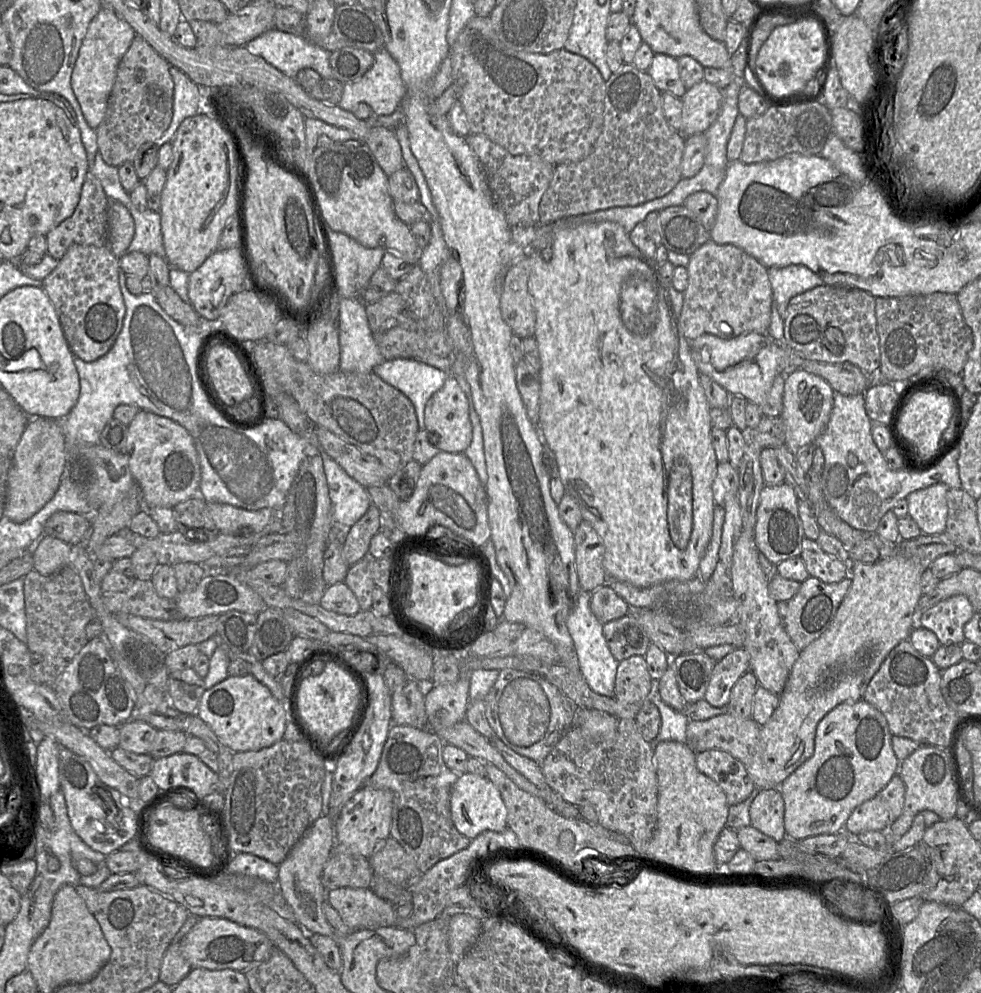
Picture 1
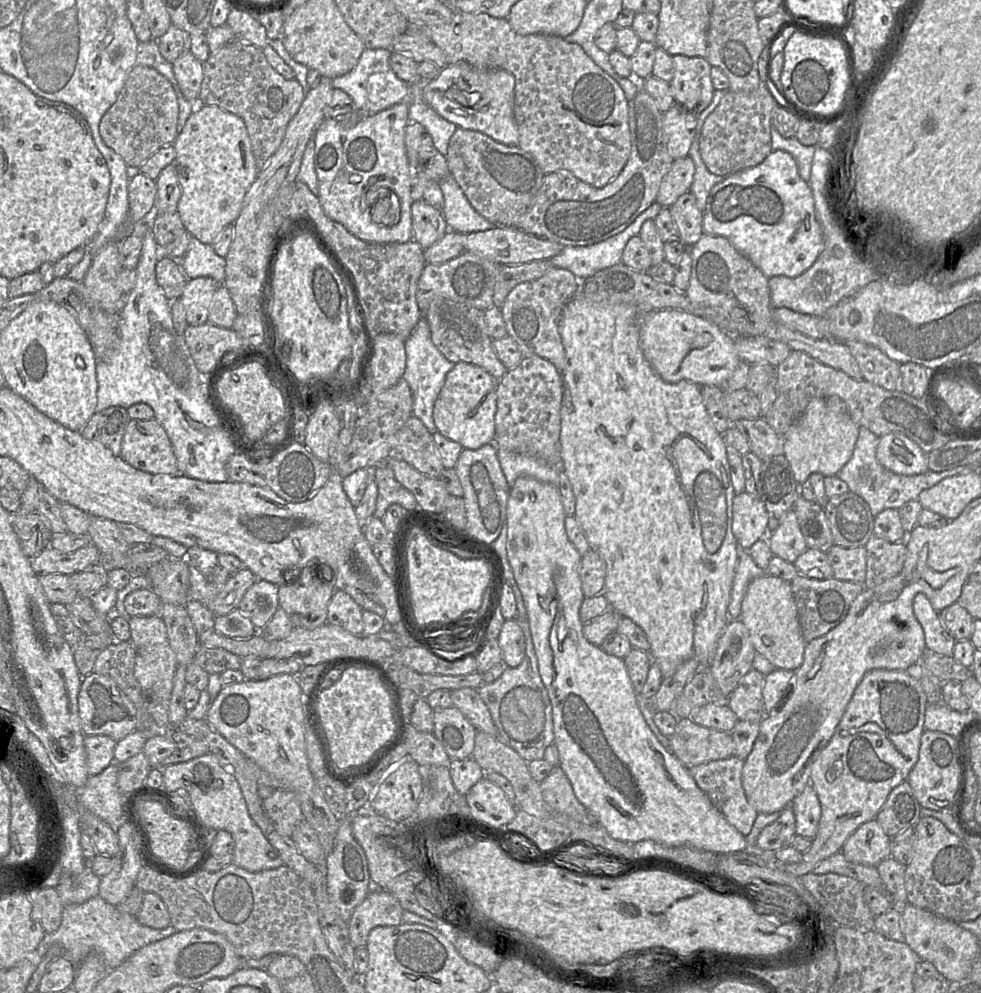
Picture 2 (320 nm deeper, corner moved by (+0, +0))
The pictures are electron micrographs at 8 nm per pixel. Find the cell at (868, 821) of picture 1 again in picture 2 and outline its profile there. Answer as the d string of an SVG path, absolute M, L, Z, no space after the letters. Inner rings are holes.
M872 819L848 837L840 852L852 863L877 866L891 856L891 838L885 834L877 819Z

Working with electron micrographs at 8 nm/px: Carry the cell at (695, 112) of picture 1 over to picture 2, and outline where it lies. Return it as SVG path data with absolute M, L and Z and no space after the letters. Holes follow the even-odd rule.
M674 103L663 114L663 131L670 156L687 157L696 133L697 115Z

